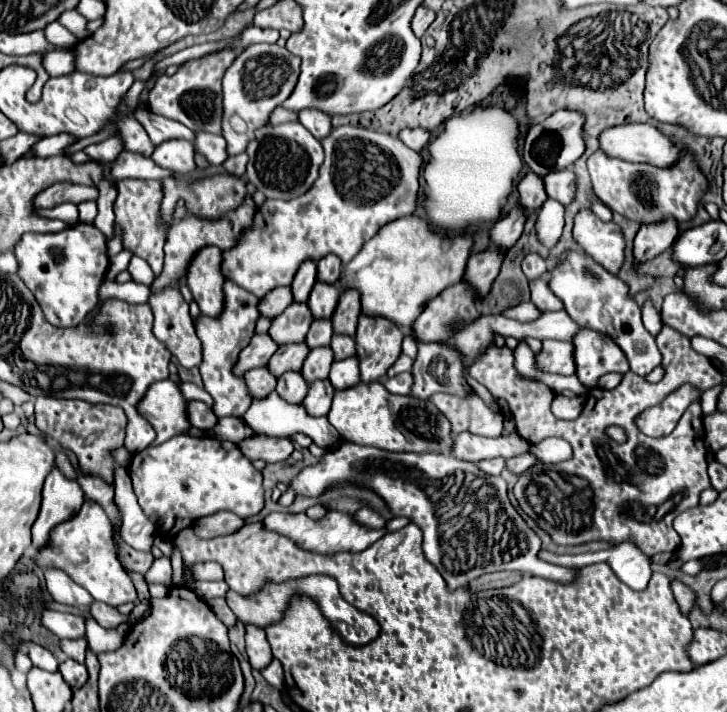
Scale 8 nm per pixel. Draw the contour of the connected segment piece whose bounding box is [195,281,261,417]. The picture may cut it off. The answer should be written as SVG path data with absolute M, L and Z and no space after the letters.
M225 281L223 285L225 289L225 309L219 317L211 319L207 315L201 315L195 321L195 329L197 329L197 337L203 343L203 361L199 365L201 369L201 377L203 377L203 385L205 391L213 397L213 411L217 417L243 417L245 411L251 405L251 395L249 389L245 387L245 379L237 377L233 373L233 367L237 363L237 355L249 345L253 333L255 333L255 325L259 319L259 299L255 295L251 295L249 291L241 289L237 283L233 281Z

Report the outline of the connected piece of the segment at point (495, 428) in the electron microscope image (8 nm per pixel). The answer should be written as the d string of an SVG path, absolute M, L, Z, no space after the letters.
M469 389L465 397L437 393L429 397L437 405L437 409L451 421L451 433L457 435L461 431L469 431L485 437L499 437L503 433L503 415L501 411L493 411L475 389Z

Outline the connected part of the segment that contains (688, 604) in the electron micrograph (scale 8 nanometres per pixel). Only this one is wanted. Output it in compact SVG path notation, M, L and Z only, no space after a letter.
M673 579L671 581L671 591L673 591L673 597L681 609L681 613L687 617L689 611L695 607L695 601L697 601L697 595L691 587L687 587L685 583L681 583L679 579Z

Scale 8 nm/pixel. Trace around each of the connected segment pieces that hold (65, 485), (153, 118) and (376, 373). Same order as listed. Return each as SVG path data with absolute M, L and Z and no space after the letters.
M55 467L43 485L43 503L39 517L33 525L33 547L41 551L41 547L49 545L49 531L57 523L65 523L71 519L85 501L83 489L75 481L67 481L63 473Z
M153 71L151 79L147 83L147 89L143 91L143 95L139 99L139 107L134 110L135 118L143 123L143 127L145 127L145 131L149 135L153 147L157 147L157 145L161 145L163 141L169 141L169 139L189 139L189 141L193 141L195 133L189 127L149 111L149 107L147 107L147 93L153 87L153 83L157 81L157 77L159 77L159 71Z
M361 315L355 341L361 381L371 383L385 377L387 369L401 355L403 331L395 323L389 323L389 319L369 319L369 315Z

